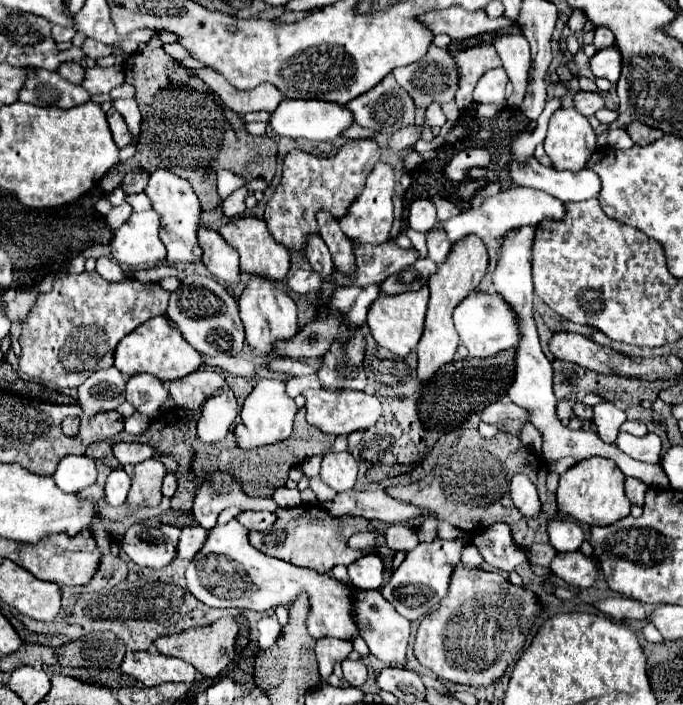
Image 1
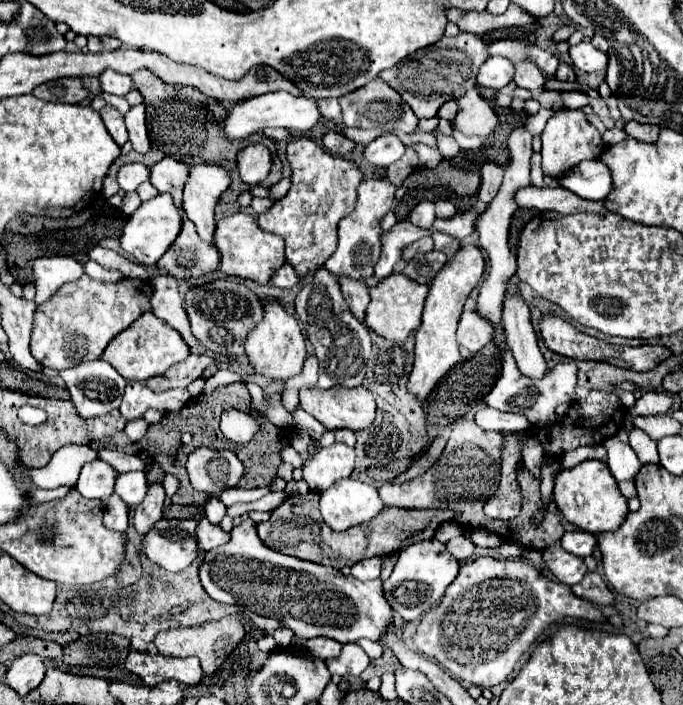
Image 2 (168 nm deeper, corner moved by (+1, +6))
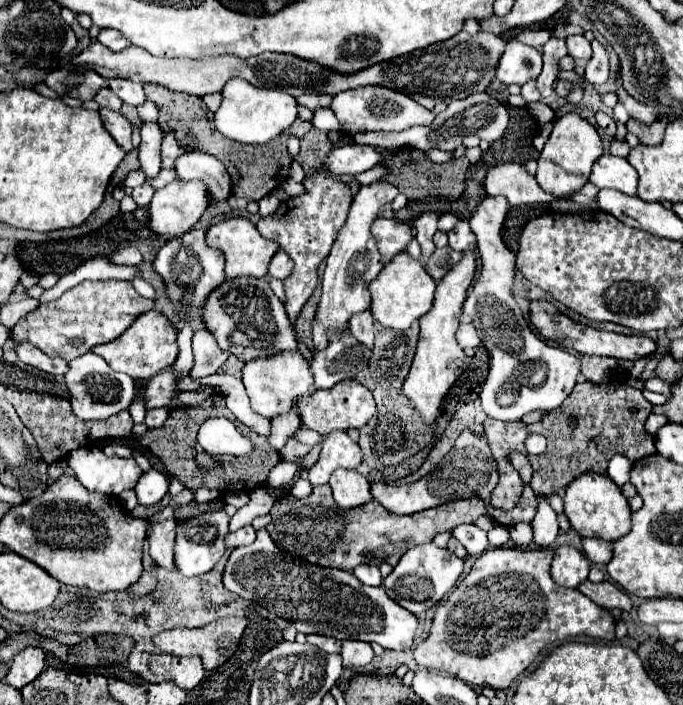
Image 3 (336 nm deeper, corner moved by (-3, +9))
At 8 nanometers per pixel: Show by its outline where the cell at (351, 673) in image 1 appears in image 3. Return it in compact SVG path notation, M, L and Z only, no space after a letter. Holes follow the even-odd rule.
M344 640L340 654L342 654L342 660L344 660L344 670L364 668L374 658L372 646L368 642L360 642L360 640Z

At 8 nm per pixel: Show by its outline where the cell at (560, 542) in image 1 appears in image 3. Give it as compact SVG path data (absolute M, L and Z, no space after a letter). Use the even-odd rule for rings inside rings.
M582 538L582 550L594 564L606 564L612 558L612 544L600 538Z

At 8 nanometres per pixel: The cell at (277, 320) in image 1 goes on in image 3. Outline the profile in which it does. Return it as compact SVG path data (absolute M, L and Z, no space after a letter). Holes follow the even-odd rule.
M284 350L284 352L268 356L268 358L256 358L256 360L248 362L242 368L242 382L250 396L252 408L266 418L274 418L278 414L288 412L292 408L294 398L314 392L312 372L310 372L304 356L298 350Z

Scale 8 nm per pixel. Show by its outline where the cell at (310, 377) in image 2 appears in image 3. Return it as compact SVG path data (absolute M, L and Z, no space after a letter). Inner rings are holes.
M374 182L368 186L360 186L358 194L354 196L354 202L348 212L348 220L340 228L332 252L326 258L326 268L322 276L322 298L318 308L318 318L314 320L314 352L320 352L328 346L326 330L344 330L348 326L348 320L352 314L368 310L370 308L370 292L368 284L380 274L384 268L382 256L378 252L378 246L372 236L372 224L380 214L380 208L384 204L390 204L398 194L398 188L390 182Z

